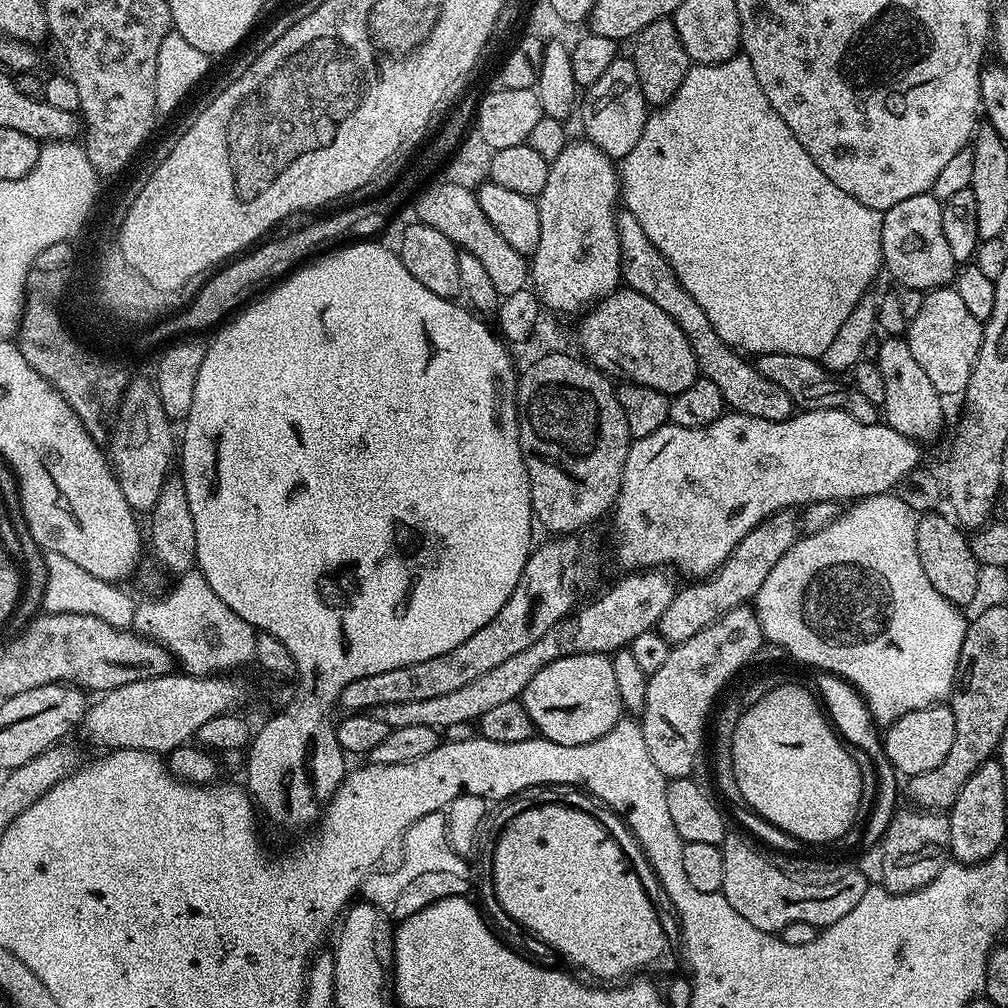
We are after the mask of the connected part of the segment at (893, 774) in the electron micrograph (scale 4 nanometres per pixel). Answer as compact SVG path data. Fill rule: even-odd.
M819 673L817 677L819 690L817 690L817 693L820 695L825 713L833 728L836 729L845 743L848 743L853 749L858 748L864 752L876 768L876 778L878 780L876 794L872 804L872 813L868 816L862 840L868 846L872 844L873 846L877 845L883 839L885 831L888 829L889 823L896 813L898 806L898 803L896 804L899 782L898 773L892 763L889 762L889 759L886 758L875 720L869 714L868 705L861 699L860 693L848 681L832 673Z

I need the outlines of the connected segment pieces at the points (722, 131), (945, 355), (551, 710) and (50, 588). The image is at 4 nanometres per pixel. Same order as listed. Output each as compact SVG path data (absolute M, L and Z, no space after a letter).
M733 58L721 64L698 64L689 67L682 86L678 86L678 90L672 95L672 100L659 105L649 115L645 122L645 129L642 130L641 138L635 143L634 150L631 150L630 154L626 154L619 161L618 171L623 207L630 214L634 214L634 218L638 218L638 223L642 225L642 230L646 230L646 238L650 238L650 242L654 242L654 246L658 246L660 253L668 259L674 274L678 278L678 282L682 282L682 286L686 286L686 290L690 290L690 295L694 297L694 302L698 302L698 306L702 306L702 310L706 310L706 318L710 318L710 326L714 326L714 330L718 330L718 338L722 338L722 342L726 342L731 348L735 348L741 353L773 352L774 354L798 354L799 356L818 358L824 353L826 346L830 346L830 342L834 342L834 337L837 336L842 322L846 322L850 310L854 310L854 306L858 306L860 299L871 289L868 287L871 286L872 279L879 272L882 272L882 261L884 259L882 254L883 215L870 206L862 206L862 202L858 202L858 198L850 198L850 194L846 194L846 190L838 190L838 186L834 186L834 182L830 182L830 178L826 178L826 174L822 174L822 170L818 170L818 166L814 166L814 158L810 158L810 154L806 154L806 150L802 150L802 142L798 142L798 138L794 138L794 130L790 130L790 126L786 126L786 122L782 122L782 117L779 116L778 110L774 110L774 106L770 106L770 98L766 98L762 86L758 86L758 78L754 78L754 70L746 58Z
M955 287L934 288L924 293L922 307L908 322L906 339L918 366L930 377L930 383L941 398L959 397L966 390L974 362L978 362L983 333L982 321L970 314Z
M602 653L574 654L572 657L562 657L550 662L531 678L529 685L525 687L522 702L526 706L526 714L530 714L533 729L543 739L558 742L562 746L582 746L586 742L594 742L622 719L614 666L611 659Z
M49 552L46 562L46 590L43 611L54 614L90 614L94 618L102 618L102 622L110 622L115 628L131 629L136 613L137 601L132 600L130 593L119 583L94 578L94 574L86 574L82 566L70 562L62 554Z

